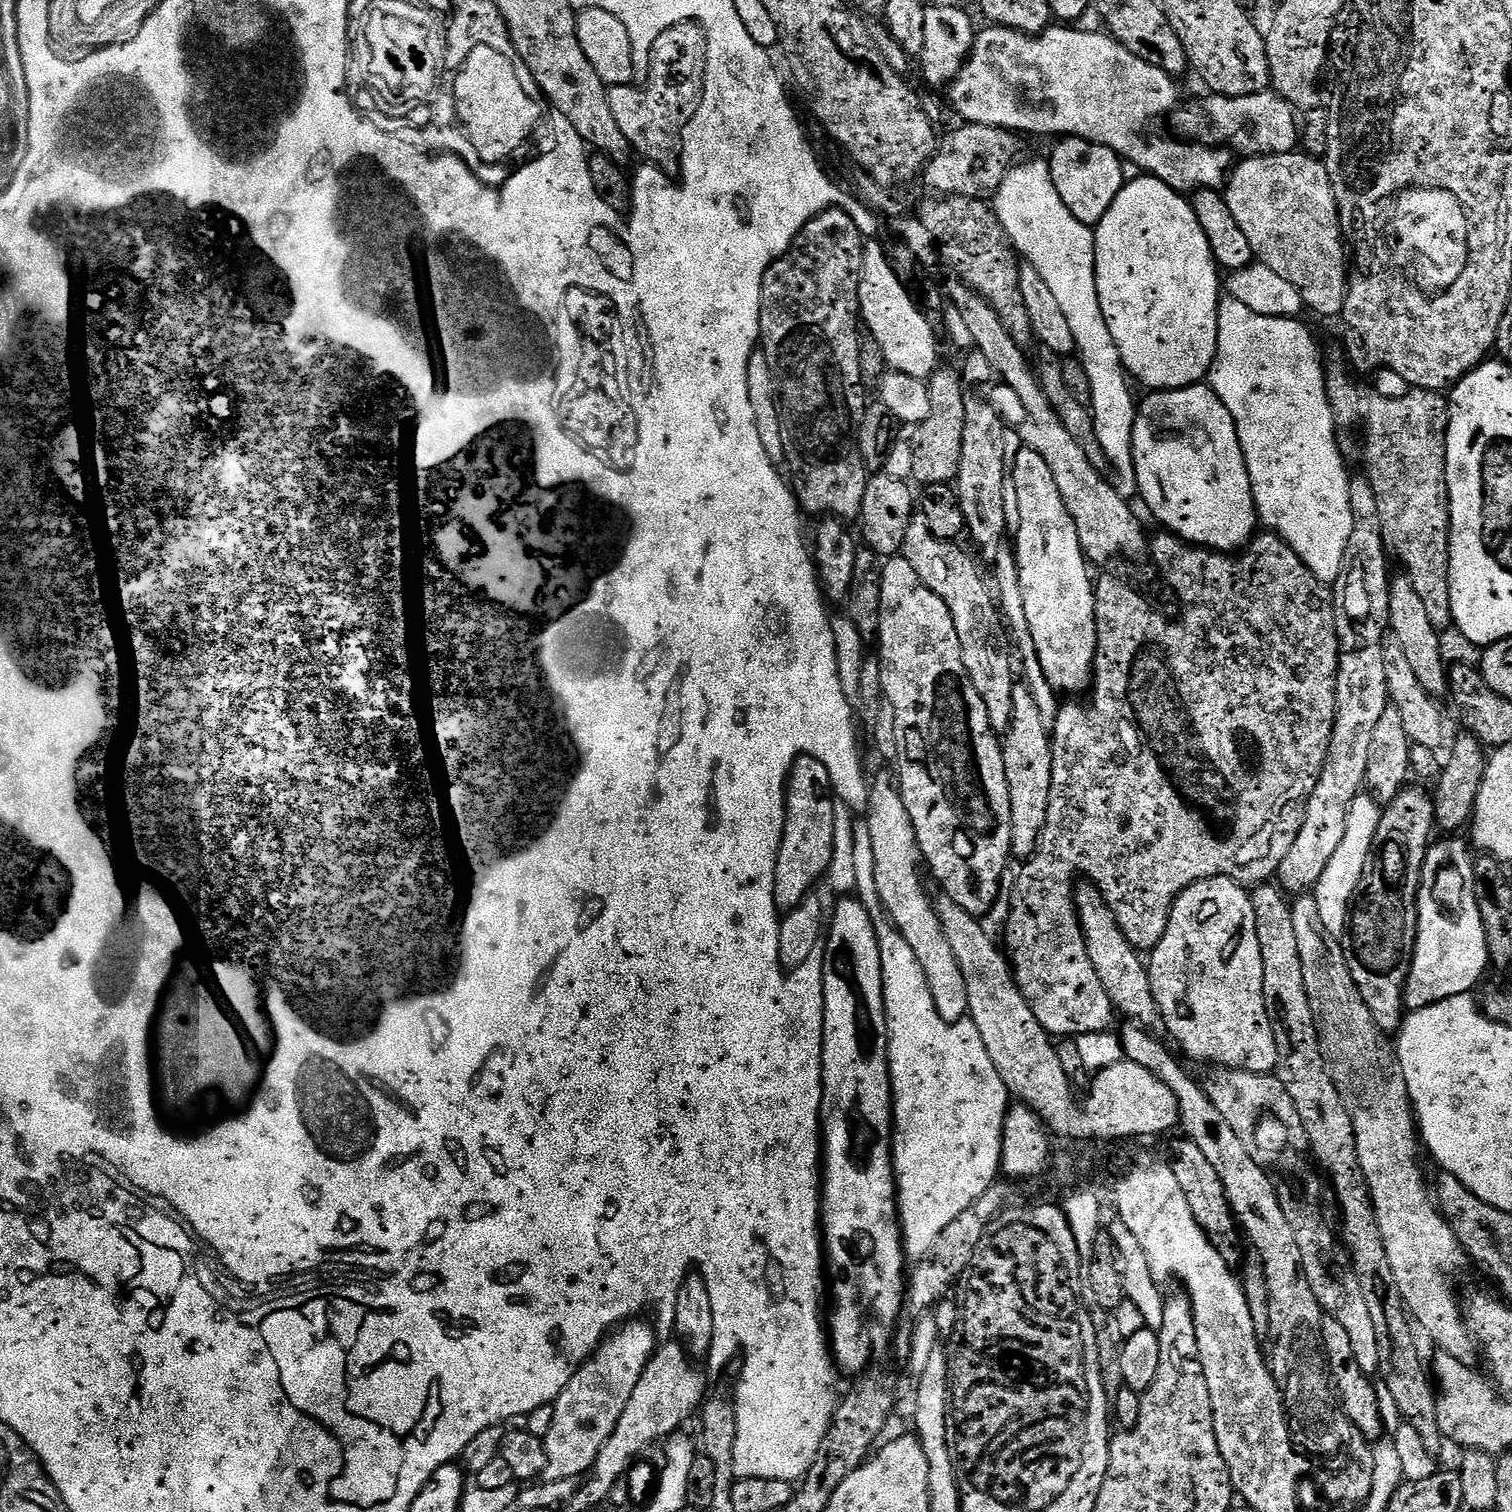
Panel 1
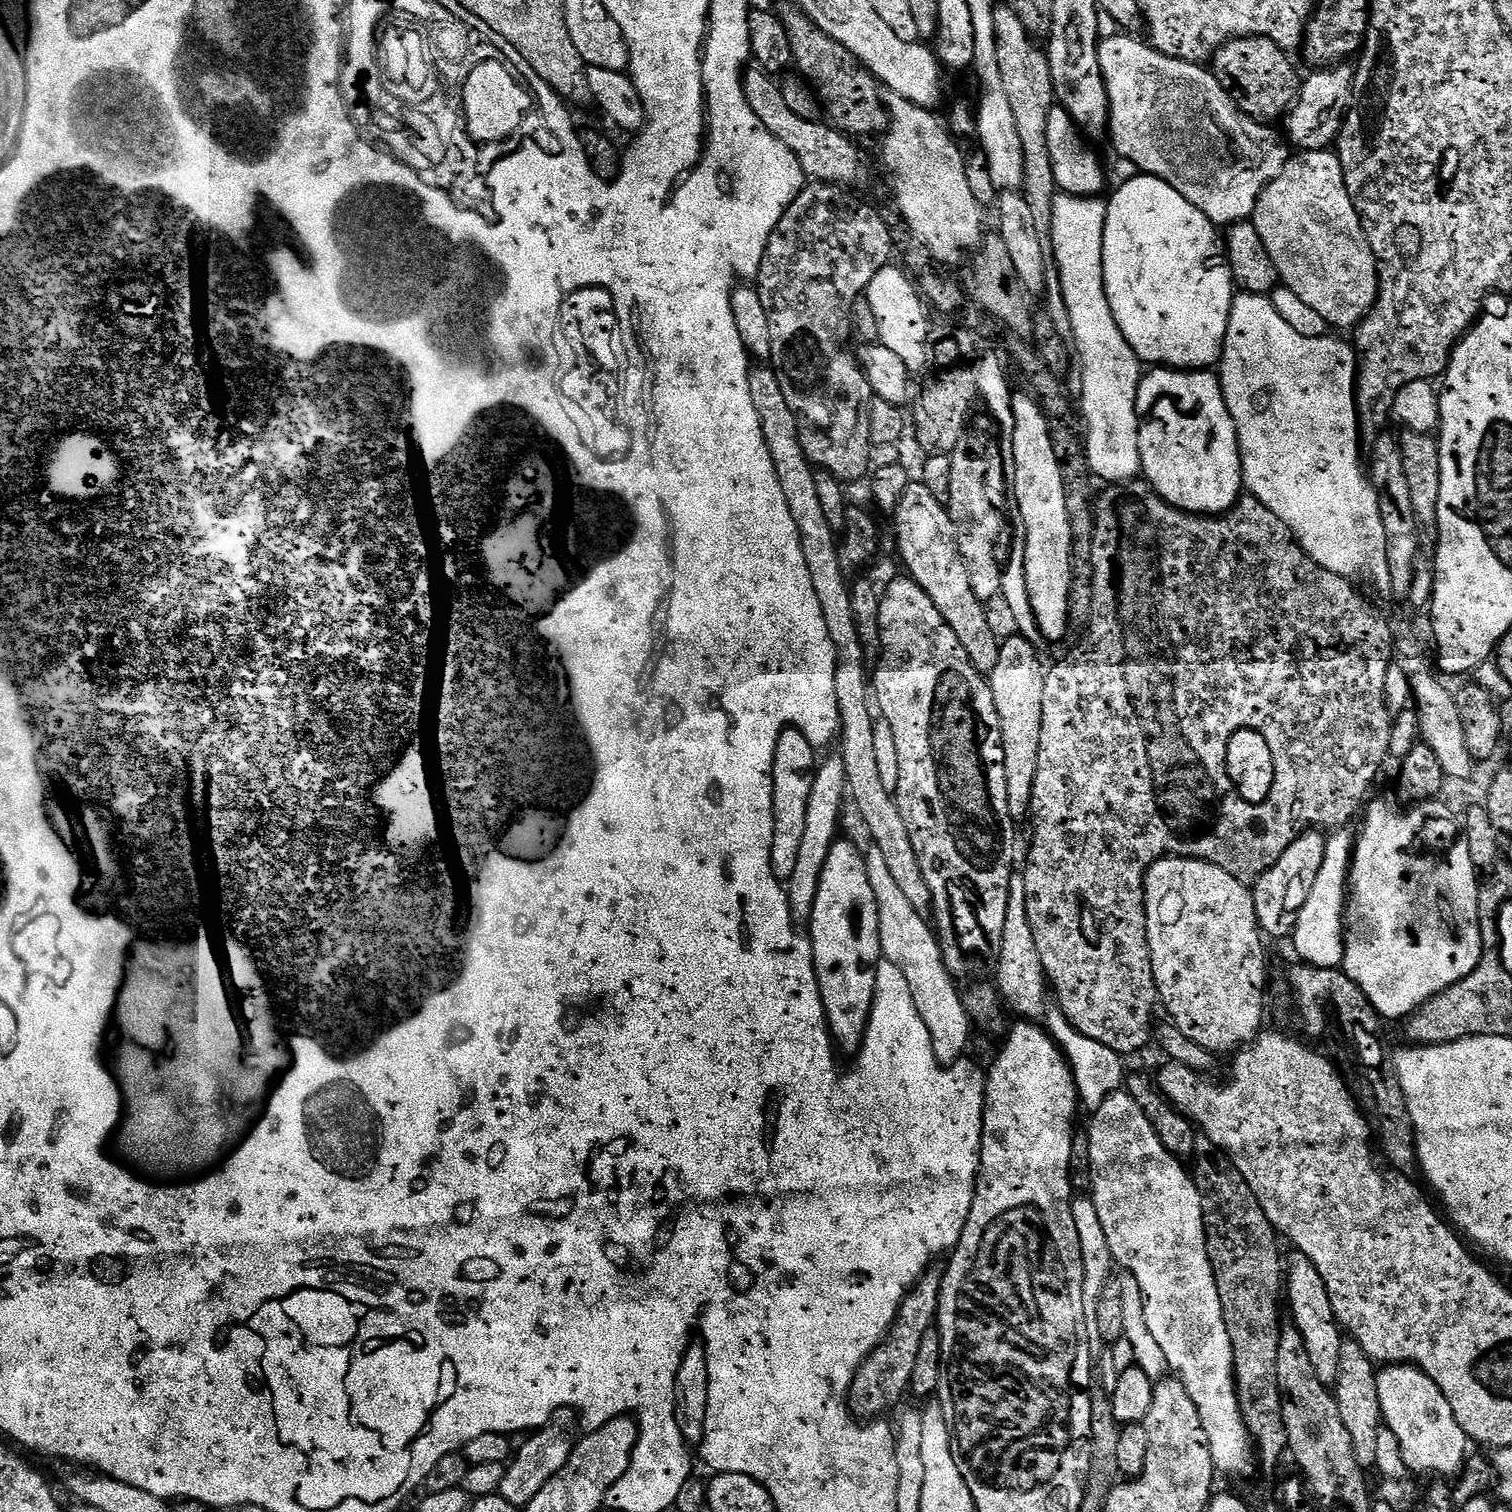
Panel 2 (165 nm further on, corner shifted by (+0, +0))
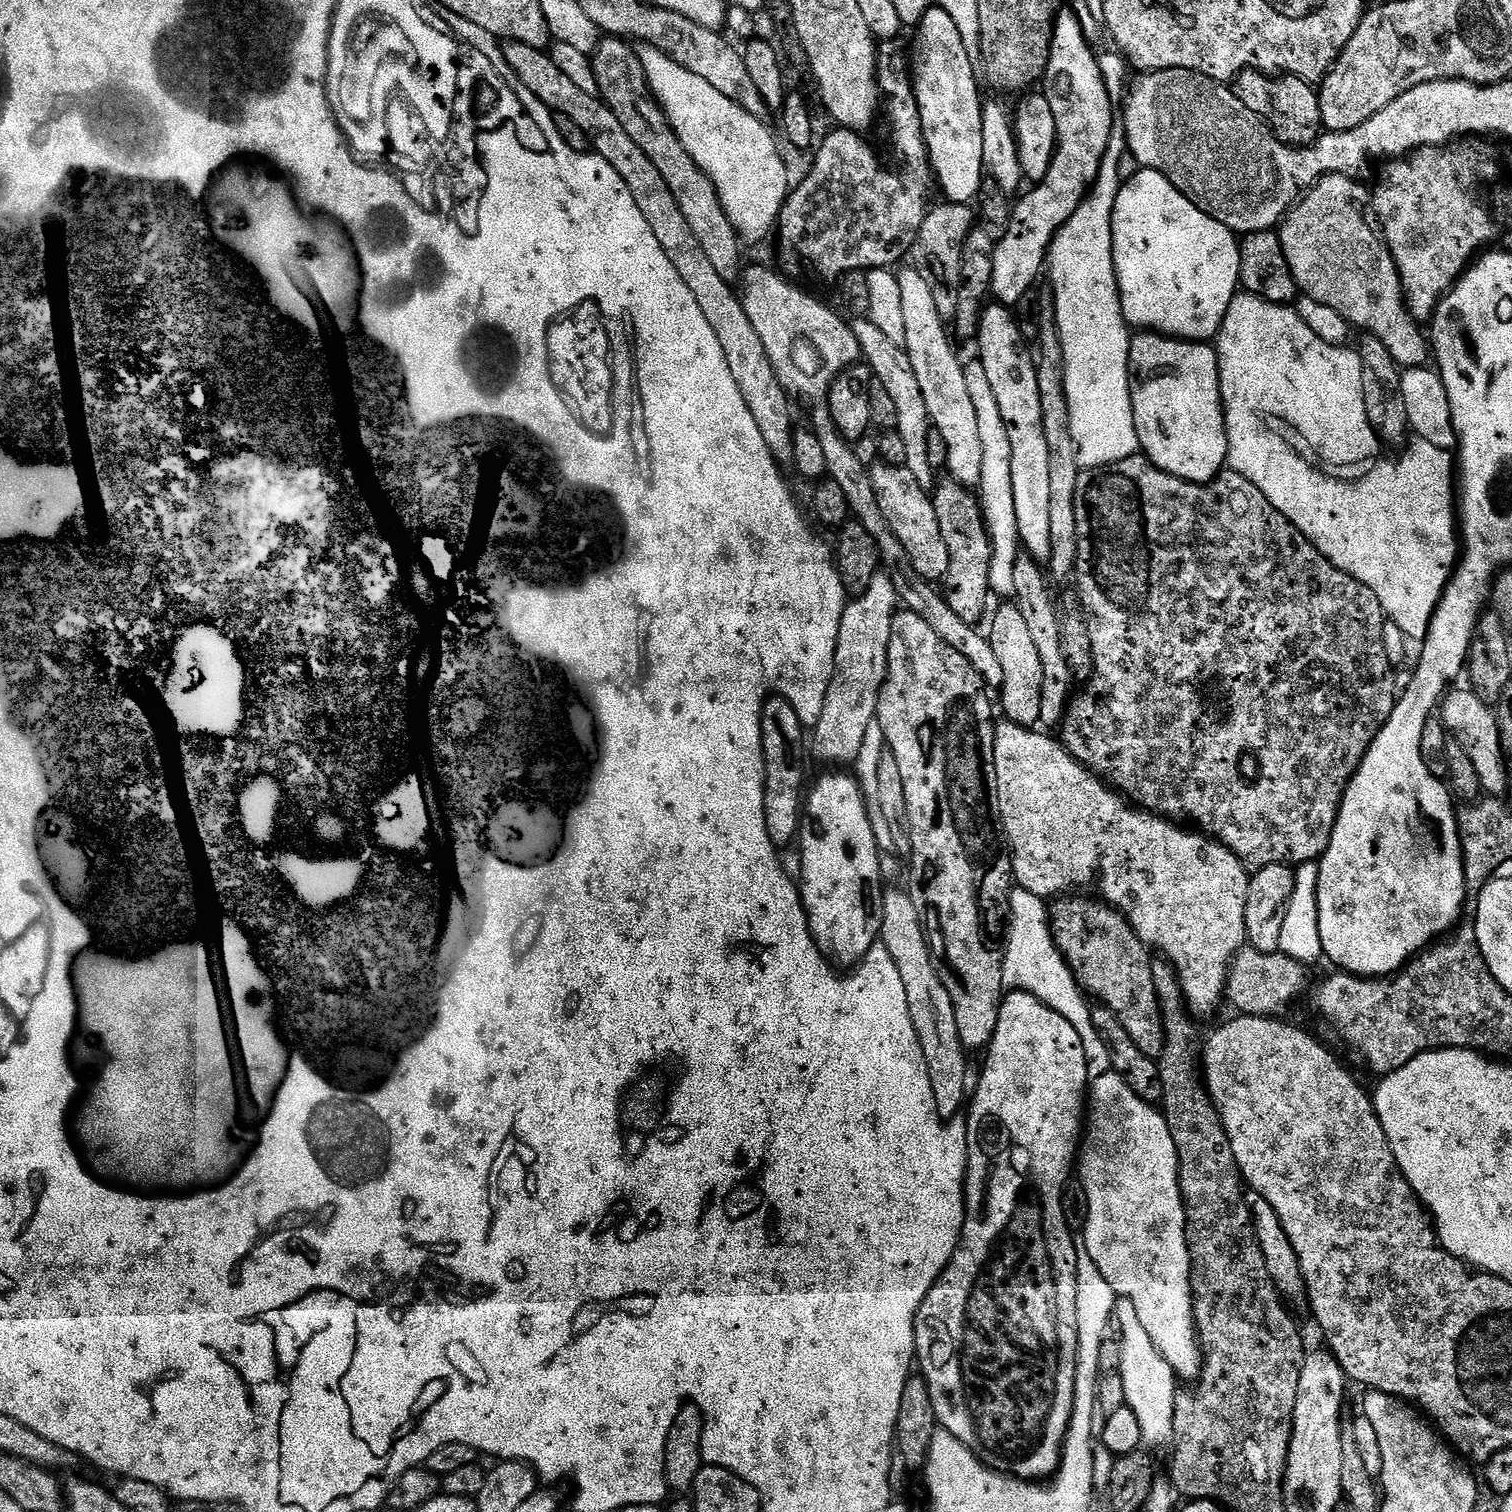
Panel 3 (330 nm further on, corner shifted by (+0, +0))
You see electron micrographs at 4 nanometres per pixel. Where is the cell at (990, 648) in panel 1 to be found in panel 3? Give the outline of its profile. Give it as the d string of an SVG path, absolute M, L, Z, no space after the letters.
M876 462L871 466L870 473L878 506L895 538L902 542L902 550L906 550L910 566L914 566L923 580L943 581L950 566L950 550L946 550L946 542L942 542L942 530L938 530L938 514L934 514L933 497L922 490L922 486L918 486L914 474L910 474L910 470L904 466Z

